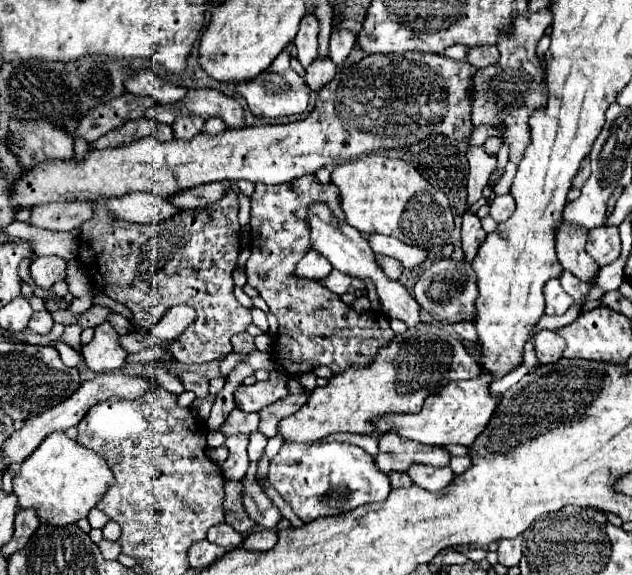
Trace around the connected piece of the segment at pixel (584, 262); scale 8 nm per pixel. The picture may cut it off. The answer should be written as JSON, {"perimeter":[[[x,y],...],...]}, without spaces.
{"perimeter":[[[562,223],[562,231],[558,231],[558,259],[564,271],[570,271],[584,283],[592,283],[600,267],[586,255],[586,235],[588,231],[578,231],[578,227],[566,227]]]}

